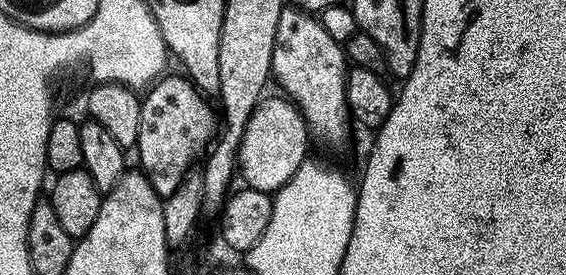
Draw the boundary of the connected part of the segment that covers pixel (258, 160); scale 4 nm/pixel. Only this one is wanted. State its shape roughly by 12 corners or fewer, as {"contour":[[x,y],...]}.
{"contour":[[266,98],[245,130],[239,175],[280,193],[310,158],[296,103]]}

